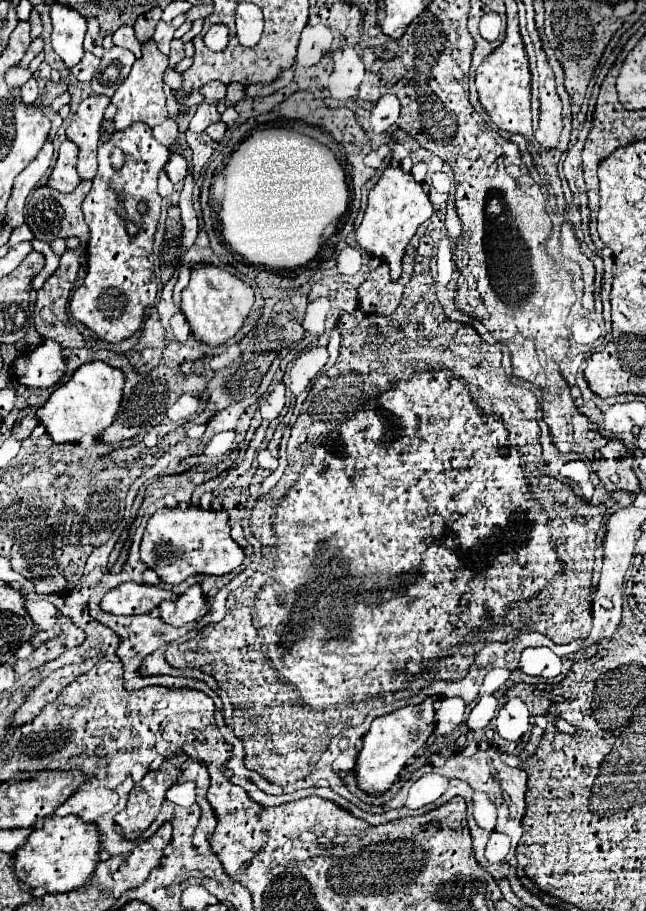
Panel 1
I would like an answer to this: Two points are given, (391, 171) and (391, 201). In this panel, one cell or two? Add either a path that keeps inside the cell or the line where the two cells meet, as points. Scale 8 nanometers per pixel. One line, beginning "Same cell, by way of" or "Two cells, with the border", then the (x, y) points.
Same cell, by way of (400, 186), (395, 201)

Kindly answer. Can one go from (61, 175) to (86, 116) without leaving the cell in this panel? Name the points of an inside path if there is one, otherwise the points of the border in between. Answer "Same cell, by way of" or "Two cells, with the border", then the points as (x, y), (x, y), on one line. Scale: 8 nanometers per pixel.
Two cells, with the border (67, 139), (74, 142), (74, 144), (76, 144), (76, 146), (78, 147), (79, 154), (77, 157), (77, 171), (80, 175), (81, 180)

